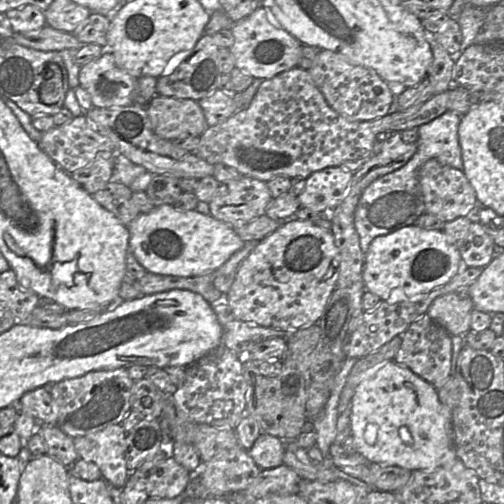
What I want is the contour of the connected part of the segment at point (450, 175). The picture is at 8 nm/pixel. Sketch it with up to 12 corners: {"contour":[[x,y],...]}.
{"contour":[[435,159],[419,170],[425,213],[443,222],[474,216],[462,170]]}

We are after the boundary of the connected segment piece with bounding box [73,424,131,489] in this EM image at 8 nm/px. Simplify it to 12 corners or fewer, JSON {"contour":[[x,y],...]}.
{"contour":[[114,424],[73,438],[78,456],[123,488],[126,431]]}

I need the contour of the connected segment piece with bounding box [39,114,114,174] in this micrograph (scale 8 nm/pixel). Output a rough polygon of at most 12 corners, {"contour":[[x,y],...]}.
{"contour":[[84,114],[43,132],[39,146],[69,174],[112,141]]}

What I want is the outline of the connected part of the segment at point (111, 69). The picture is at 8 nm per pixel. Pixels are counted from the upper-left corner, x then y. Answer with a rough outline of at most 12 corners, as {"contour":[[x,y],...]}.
{"contour":[[109,51],[83,65],[95,108],[134,103],[137,79]]}

